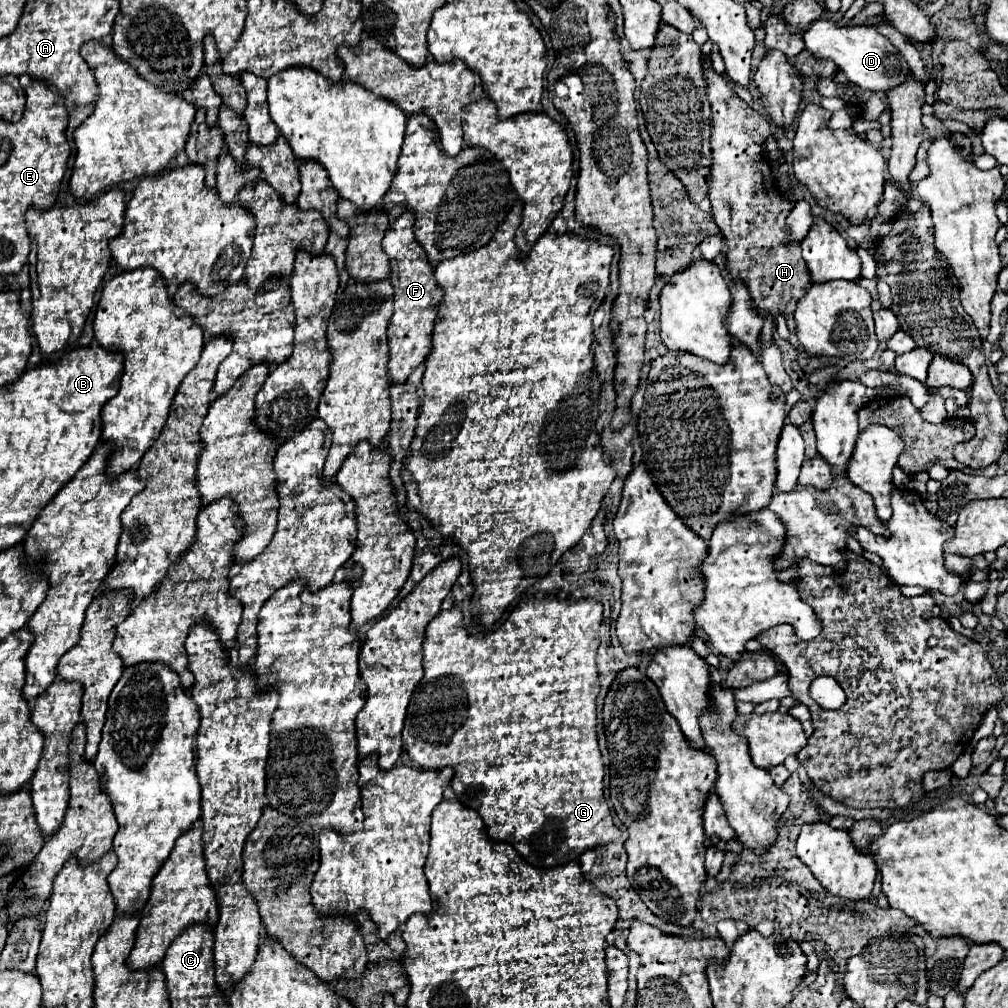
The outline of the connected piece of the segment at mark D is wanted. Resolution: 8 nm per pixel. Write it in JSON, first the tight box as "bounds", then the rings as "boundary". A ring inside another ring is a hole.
{"bounds":[802,20,910,92],"boundary":[[[814,20],[808,30],[802,32],[806,50],[820,60],[832,60],[838,70],[856,86],[872,90],[872,92],[886,92],[906,80],[910,68],[902,54],[890,44],[888,38],[876,32],[874,26],[840,26],[836,20]]]}

